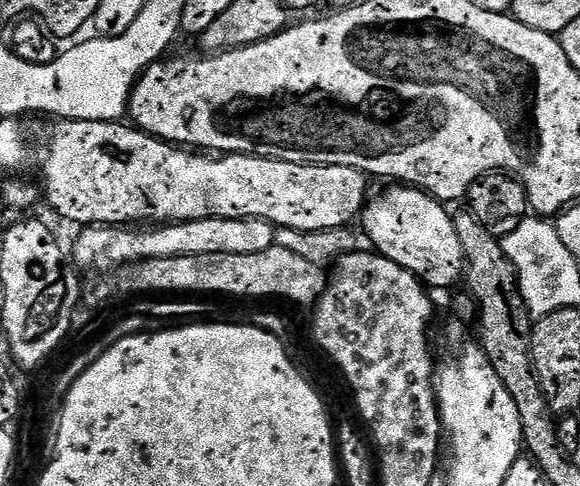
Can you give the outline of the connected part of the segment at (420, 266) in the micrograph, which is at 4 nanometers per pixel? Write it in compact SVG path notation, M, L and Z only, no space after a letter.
M392 188L396 189L386 190L377 201L369 200L362 214L364 233L372 240L371 248L381 257L398 263L398 267L406 267L406 271L433 290L458 284L460 277L462 281L465 276L466 266L453 214L448 214L441 202L422 189Z

